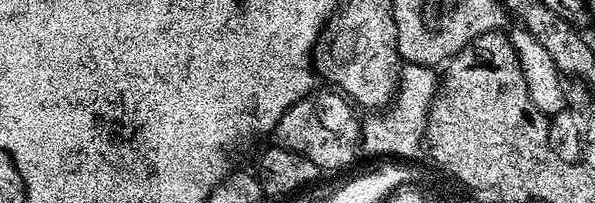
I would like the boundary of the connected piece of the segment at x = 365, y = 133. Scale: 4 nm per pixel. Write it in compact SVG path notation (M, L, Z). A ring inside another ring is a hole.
M403 63L399 67L395 96L388 110L372 112L361 123L361 147L370 154L392 154L402 160L420 160L427 157L424 147L427 116L437 95L440 80L437 71L430 66ZM396 134L396 136L389 136Z

